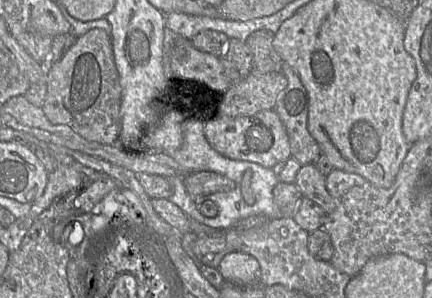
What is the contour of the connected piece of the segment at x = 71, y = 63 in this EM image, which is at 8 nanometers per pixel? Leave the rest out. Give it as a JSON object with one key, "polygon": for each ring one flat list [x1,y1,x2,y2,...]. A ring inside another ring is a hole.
{"polygon":[[89,30,76,38,59,61,48,61,46,80,47,93,41,108,52,124,67,125,89,142,114,145,121,133,122,89,105,30]]}

